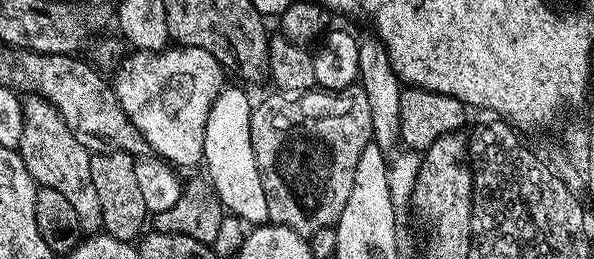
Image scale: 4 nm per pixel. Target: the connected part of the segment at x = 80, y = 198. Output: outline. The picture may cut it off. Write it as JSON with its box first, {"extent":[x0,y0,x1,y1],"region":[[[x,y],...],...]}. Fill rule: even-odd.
{"extent":[16,95,103,235],"region":[[[35,95],[34,98],[25,98],[24,103],[27,108],[22,113],[21,125],[23,125],[16,150],[27,171],[39,186],[69,193],[73,197],[74,208],[80,217],[82,231],[88,235],[97,234],[103,228],[102,213],[98,194],[90,179],[89,149],[80,143],[81,138],[70,128],[58,108],[51,102]],[[42,131],[50,135],[50,143],[54,143],[54,147],[42,147]],[[62,143],[66,143],[66,147],[62,147]]]}

